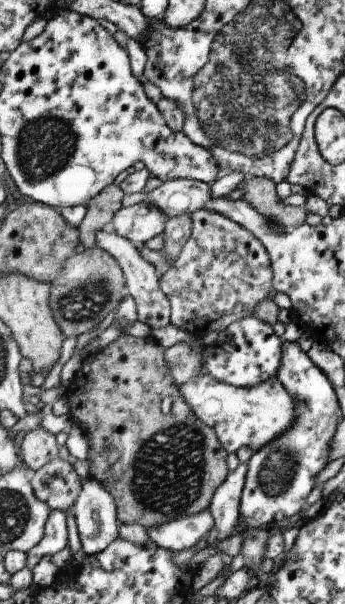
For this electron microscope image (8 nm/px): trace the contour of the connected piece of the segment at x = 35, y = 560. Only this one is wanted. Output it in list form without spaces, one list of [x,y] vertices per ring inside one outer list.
[[[52,509],[43,540],[27,553],[29,568],[33,570],[43,557],[52,556],[52,554],[57,554],[59,550],[63,550],[67,546],[67,542],[69,542],[67,514],[65,511]]]

